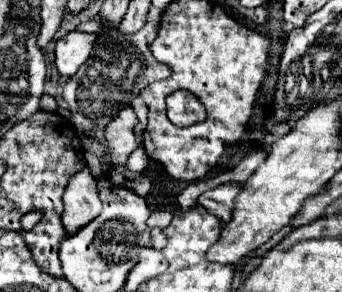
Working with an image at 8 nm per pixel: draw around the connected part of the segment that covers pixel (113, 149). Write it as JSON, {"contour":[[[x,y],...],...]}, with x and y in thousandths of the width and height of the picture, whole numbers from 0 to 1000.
{"contour":[[[365,366],[313,435],[304,442],[304,466],[313,486],[313,545],[325,551],[330,572],[365,565],[377,524],[406,497],[395,462],[389,462],[389,435],[401,428],[401,394],[389,380],[389,366]]]}

